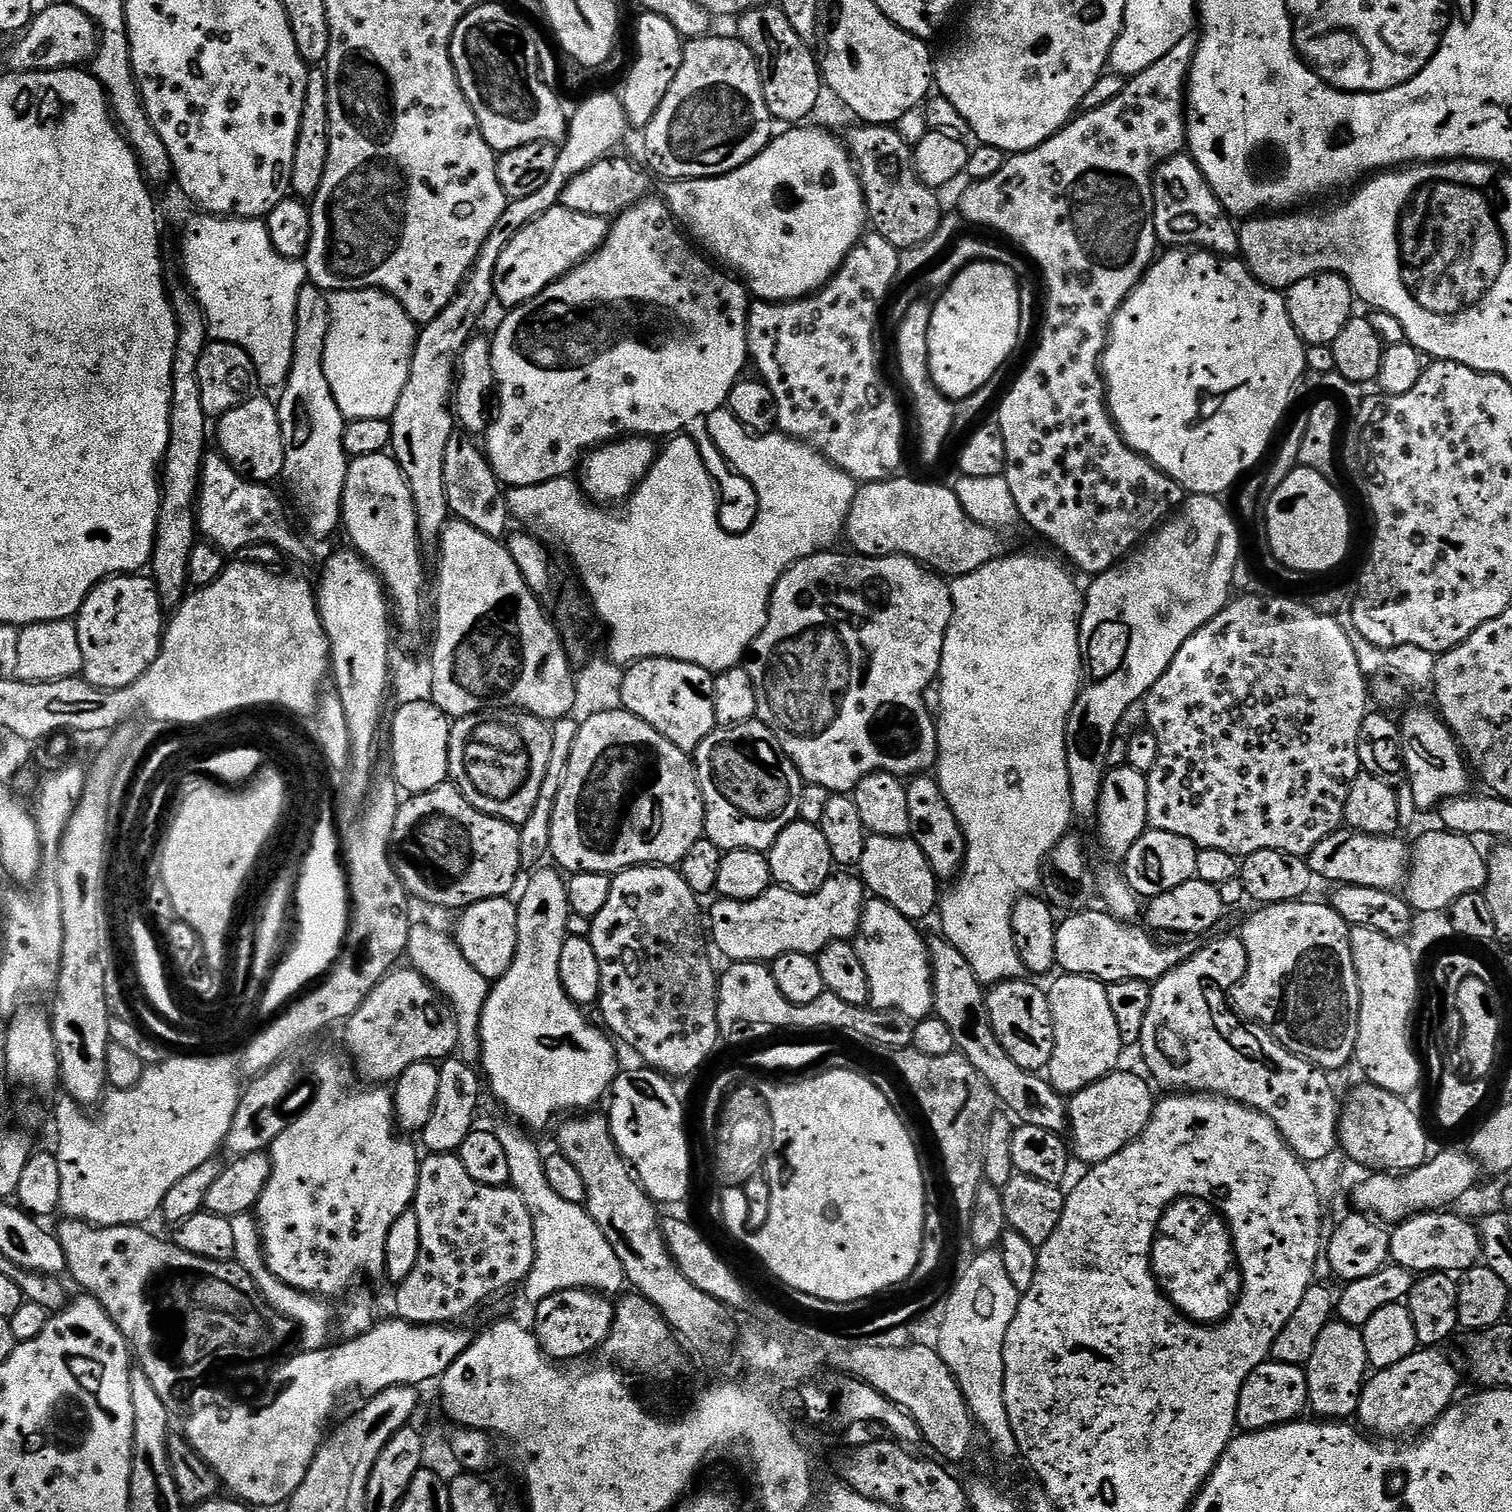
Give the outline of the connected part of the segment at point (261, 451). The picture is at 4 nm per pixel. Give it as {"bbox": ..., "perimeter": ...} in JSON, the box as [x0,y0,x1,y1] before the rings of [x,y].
{"bbox":[214,394,284,484],"perimeter":[[[257,394],[247,400],[242,406],[230,410],[225,416],[219,417],[214,428],[214,440],[220,443],[219,455],[239,476],[255,480],[258,484],[268,484],[280,480],[284,471],[284,439],[280,429],[280,413],[277,405],[263,400],[263,395]]]}

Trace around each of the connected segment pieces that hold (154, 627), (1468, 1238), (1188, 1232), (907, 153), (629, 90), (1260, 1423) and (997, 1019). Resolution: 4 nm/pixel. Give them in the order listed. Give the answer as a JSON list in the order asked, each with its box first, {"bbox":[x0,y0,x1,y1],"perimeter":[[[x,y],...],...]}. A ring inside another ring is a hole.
[{"bbox":[74,574,166,690],"perimeter":[[[121,574],[101,580],[89,592],[80,608],[74,623],[78,630],[78,646],[82,646],[82,662],[84,663],[83,679],[95,688],[111,690],[130,686],[156,659],[166,631],[165,605],[160,599],[156,581],[148,574]]]},{"bbox":[1388,1210,1481,1274],"perimeter":[[[1437,1210],[1421,1212],[1418,1216],[1410,1216],[1402,1224],[1397,1224],[1390,1232],[1390,1250],[1388,1255],[1391,1263],[1397,1268],[1405,1268],[1413,1274],[1427,1274],[1430,1272],[1446,1272],[1449,1274],[1463,1274],[1470,1268],[1481,1263],[1480,1237],[1477,1229],[1468,1220],[1455,1216],[1452,1210]]]},{"bbox":[1152,1196,1240,1326],"perimeter":[[[1199,1196],[1176,1200],[1162,1214],[1156,1239],[1152,1241],[1152,1274],[1161,1292],[1167,1296],[1181,1316],[1209,1326],[1228,1319],[1240,1296],[1240,1266],[1236,1263],[1236,1248],[1232,1245],[1232,1230],[1213,1204]]]},{"bbox":[846,126,942,250],"perimeter":[[[856,126],[846,139],[846,147],[852,157],[852,163],[860,174],[860,185],[864,191],[864,207],[867,219],[874,227],[875,235],[886,238],[897,250],[917,248],[936,233],[942,219],[935,191],[923,184],[916,172],[914,148],[900,137],[897,129],[892,126]]]},{"bbox":[618,12,686,130],"perimeter":[[[644,12],[641,17],[636,24],[636,61],[624,80],[624,89],[618,92],[629,125],[636,130],[645,128],[658,114],[658,106],[662,106],[662,98],[666,98],[666,90],[670,90],[670,82],[682,66],[686,43],[666,18],[658,18],[653,12]]]},{"bbox":[1236,1362,1308,1432],"perimeter":[[[1265,1362],[1258,1365],[1246,1378],[1238,1394],[1236,1427],[1244,1432],[1260,1432],[1279,1424],[1290,1424],[1305,1415],[1308,1408],[1306,1374],[1299,1364],[1278,1364]]]},{"bbox":[987,979,1054,1073],"perimeter":[[[1031,979],[1003,980],[987,989],[990,1026],[1006,1054],[1027,1072],[1039,1073],[1047,1069],[1054,1054],[1054,1018],[1047,991]]]}]

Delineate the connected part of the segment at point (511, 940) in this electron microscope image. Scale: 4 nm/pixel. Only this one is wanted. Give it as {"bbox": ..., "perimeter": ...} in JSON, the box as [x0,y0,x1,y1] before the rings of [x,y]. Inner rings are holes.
{"bbox":[454,896,518,982],"perimeter":[[[499,896],[482,902],[474,902],[459,913],[454,939],[466,954],[466,962],[490,982],[500,980],[510,970],[514,954],[518,950],[518,907],[511,899]]]}

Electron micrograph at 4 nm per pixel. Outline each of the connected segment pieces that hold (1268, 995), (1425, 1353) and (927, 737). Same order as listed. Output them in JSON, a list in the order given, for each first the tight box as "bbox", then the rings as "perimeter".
[{"bbox":[1230,902,1360,1070],"perimeter":[[[1293,902],[1290,904],[1270,904],[1257,907],[1256,913],[1244,924],[1244,929],[1238,932],[1246,946],[1248,965],[1240,983],[1230,993],[1230,1003],[1245,1021],[1255,1022],[1263,1026],[1268,1033],[1279,1042],[1286,1050],[1296,1056],[1308,1060],[1325,1070],[1344,1068],[1353,1063],[1356,1054],[1356,1039],[1358,1038],[1358,1014],[1360,1013],[1360,991],[1358,990],[1358,974],[1354,970],[1354,958],[1350,954],[1350,926],[1336,911],[1331,903],[1308,904],[1309,902]]]},{"bbox":[1358,1350,1460,1438],"perimeter":[[[1417,1350],[1402,1358],[1402,1362],[1394,1362],[1394,1366],[1373,1371],[1367,1377],[1358,1420],[1373,1437],[1408,1438],[1411,1432],[1420,1434],[1431,1428],[1452,1407],[1459,1388],[1460,1372],[1450,1357],[1443,1356],[1440,1350]]]},{"bbox":[746,550,952,794],"perimeter":[[[821,550],[813,556],[807,556],[801,560],[797,560],[795,564],[790,565],[786,570],[786,574],[782,574],[782,578],[778,578],[778,582],[772,591],[772,601],[768,607],[768,621],[762,630],[762,634],[758,634],[758,638],[753,642],[750,649],[750,659],[747,661],[746,667],[750,678],[754,682],[754,690],[758,694],[758,710],[756,711],[758,719],[764,723],[778,738],[778,742],[782,746],[782,750],[794,762],[794,766],[800,772],[800,776],[810,784],[822,786],[833,794],[848,794],[858,786],[858,782],[862,782],[862,778],[866,778],[875,772],[888,772],[892,776],[901,778],[911,778],[927,773],[929,769],[936,763],[936,725],[937,721],[927,713],[926,705],[923,701],[923,691],[930,686],[932,680],[937,679],[940,675],[940,659],[944,653],[944,635],[952,621],[952,589],[949,581],[945,577],[927,569],[924,565],[916,560],[911,560],[909,556],[862,556],[859,554],[847,554],[843,556],[837,550]]]}]

